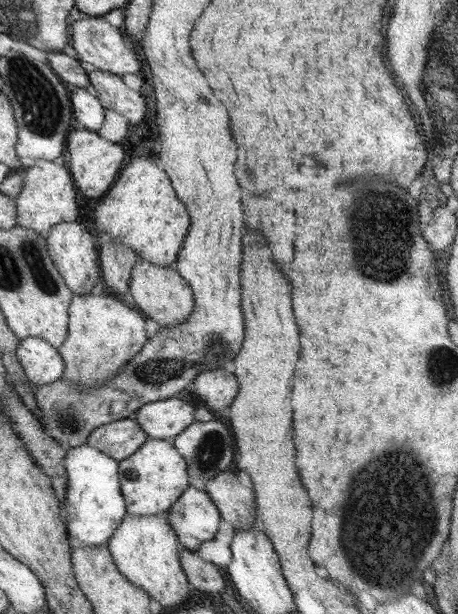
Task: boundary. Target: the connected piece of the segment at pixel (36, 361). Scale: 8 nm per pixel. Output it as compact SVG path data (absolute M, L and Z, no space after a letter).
M40 337L20 340L16 356L33 386L52 383L64 372L64 359L58 349Z

